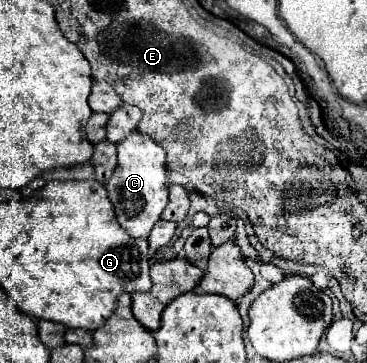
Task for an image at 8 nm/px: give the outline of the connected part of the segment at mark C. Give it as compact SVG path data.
M134 131L118 145L118 167L106 181L108 197L114 205L118 223L132 237L146 239L152 225L160 219L168 205L168 175L166 175L166 153L148 135Z

